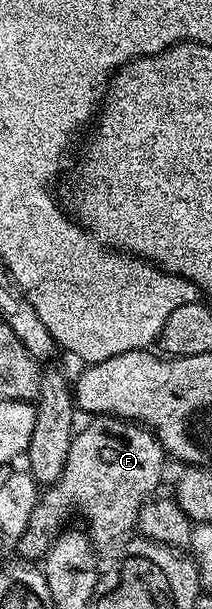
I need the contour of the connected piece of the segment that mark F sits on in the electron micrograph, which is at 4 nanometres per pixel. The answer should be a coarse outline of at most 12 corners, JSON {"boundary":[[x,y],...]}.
{"boundary":[[96,415],[17,544],[46,556],[74,512],[118,545],[162,485],[161,442]]}

